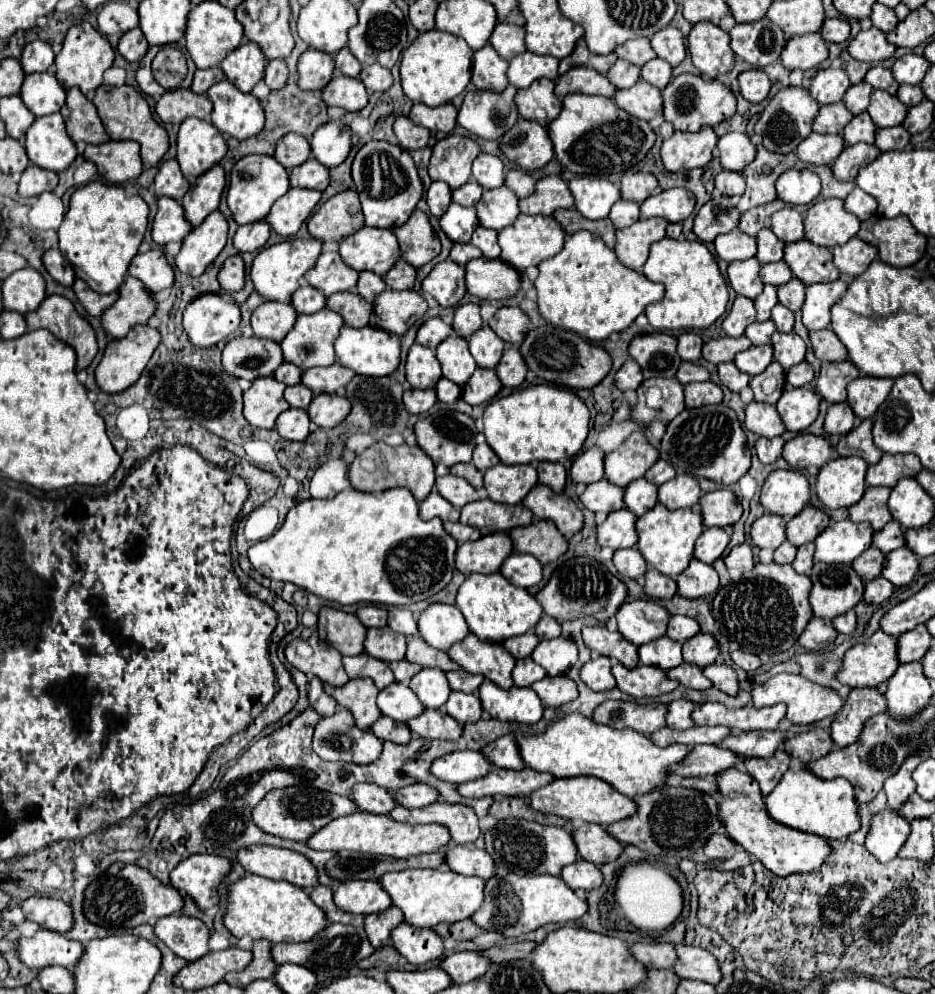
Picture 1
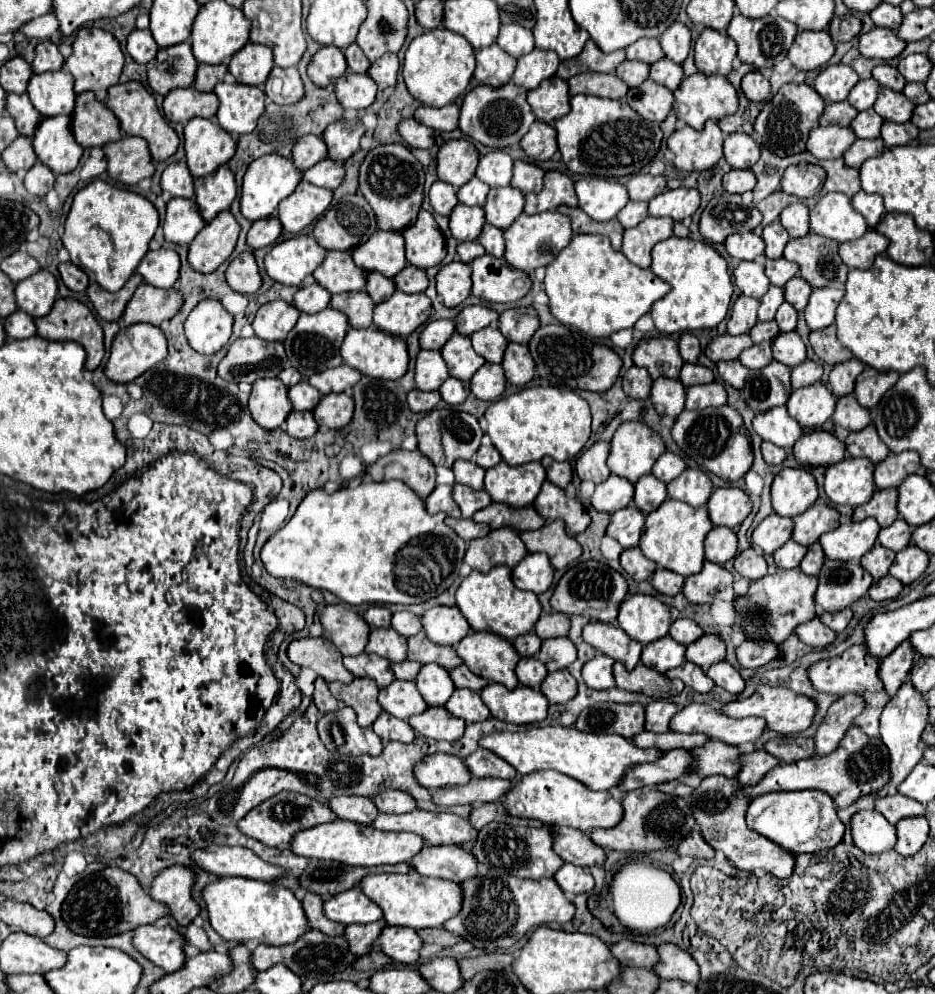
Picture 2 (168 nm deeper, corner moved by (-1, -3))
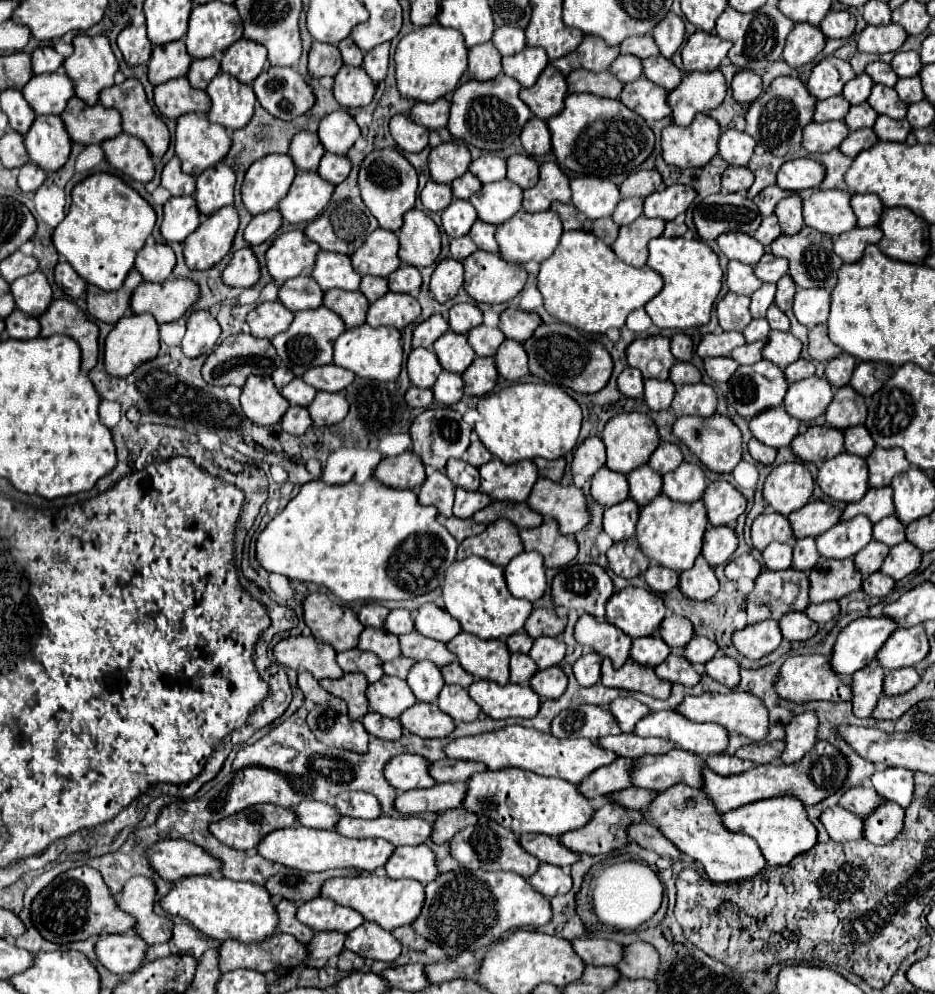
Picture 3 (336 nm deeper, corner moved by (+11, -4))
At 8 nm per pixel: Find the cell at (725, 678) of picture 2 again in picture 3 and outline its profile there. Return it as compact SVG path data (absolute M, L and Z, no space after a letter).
M717 655L709 663L705 663L705 671L709 677L713 677L715 681L719 681L727 687L739 685L739 663L733 657Z

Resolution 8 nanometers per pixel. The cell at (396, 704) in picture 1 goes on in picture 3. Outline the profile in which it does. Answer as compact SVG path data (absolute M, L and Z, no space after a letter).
M383 675L377 683L367 687L367 699L375 713L391 719L397 719L405 709L417 703L407 681L389 675Z

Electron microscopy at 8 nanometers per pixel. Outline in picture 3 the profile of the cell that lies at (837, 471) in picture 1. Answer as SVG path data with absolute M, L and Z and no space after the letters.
M841 451L833 459L821 463L817 483L825 495L837 501L851 503L859 501L865 495L865 491L869 489L867 479L869 479L869 469L865 459Z

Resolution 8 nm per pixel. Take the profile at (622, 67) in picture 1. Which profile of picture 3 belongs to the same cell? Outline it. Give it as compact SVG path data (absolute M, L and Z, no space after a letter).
M619 55L609 69L621 83L629 83L643 75L643 61L635 55Z

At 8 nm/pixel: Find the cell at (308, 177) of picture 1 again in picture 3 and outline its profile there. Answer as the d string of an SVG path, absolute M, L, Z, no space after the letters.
M325 153L321 163L319 163L319 169L317 173L321 177L325 177L325 181L333 183L333 185L339 185L347 179L347 175L351 173L351 161L347 155L333 155L333 153Z

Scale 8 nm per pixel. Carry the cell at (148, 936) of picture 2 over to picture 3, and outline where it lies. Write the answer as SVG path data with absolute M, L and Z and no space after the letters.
M103 935L95 943L99 963L115 975L129 975L139 969L147 945L135 935Z

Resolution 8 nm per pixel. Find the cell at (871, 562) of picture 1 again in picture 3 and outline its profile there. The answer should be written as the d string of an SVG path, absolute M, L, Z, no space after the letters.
M871 541L867 547L863 547L857 555L855 555L855 565L857 569L863 573L863 577L875 573L881 569L883 565L883 559L887 557L889 553L889 547L887 545L881 545L879 541Z

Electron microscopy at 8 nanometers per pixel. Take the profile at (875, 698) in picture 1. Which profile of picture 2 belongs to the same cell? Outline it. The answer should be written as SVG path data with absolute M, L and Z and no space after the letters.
M845 694L833 702L827 712L825 722L819 726L815 734L815 752L829 754L837 750L837 744L845 736L845 730L853 726L853 720L865 710L865 700L859 694Z

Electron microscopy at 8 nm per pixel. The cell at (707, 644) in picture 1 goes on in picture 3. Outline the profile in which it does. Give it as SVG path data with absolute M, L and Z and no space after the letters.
M693 637L691 643L685 647L685 659L689 663L699 663L699 665L705 665L707 661L711 661L715 657L715 653L719 651L717 643L707 639L707 637Z

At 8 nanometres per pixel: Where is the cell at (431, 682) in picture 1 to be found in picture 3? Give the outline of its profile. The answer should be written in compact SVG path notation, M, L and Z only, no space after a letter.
M429 661L415 663L407 675L407 683L413 689L415 697L425 703L435 703L441 693L441 687L445 685L439 667Z

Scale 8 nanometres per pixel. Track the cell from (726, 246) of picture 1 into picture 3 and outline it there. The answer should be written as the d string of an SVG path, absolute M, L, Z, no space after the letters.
M723 233L717 243L727 259L737 259L747 265L755 265L765 255L765 247L747 233Z

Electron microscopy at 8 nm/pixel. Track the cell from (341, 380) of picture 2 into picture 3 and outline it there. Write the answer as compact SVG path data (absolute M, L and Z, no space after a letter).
M335 363L313 367L303 375L303 381L313 385L317 391L333 391L333 393L343 391L349 383L353 383L353 379L355 375L349 369L341 369Z

